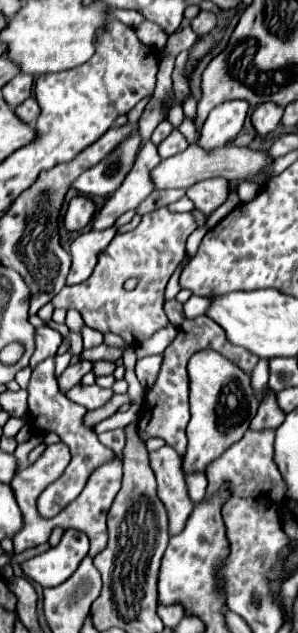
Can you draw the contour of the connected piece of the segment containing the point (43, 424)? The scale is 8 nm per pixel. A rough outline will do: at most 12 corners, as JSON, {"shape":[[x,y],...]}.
{"shape":[[54,357],[28,383],[30,427],[54,431],[72,463],[38,499],[44,518],[80,495],[114,457],[82,425],[86,409],[58,391]]}

